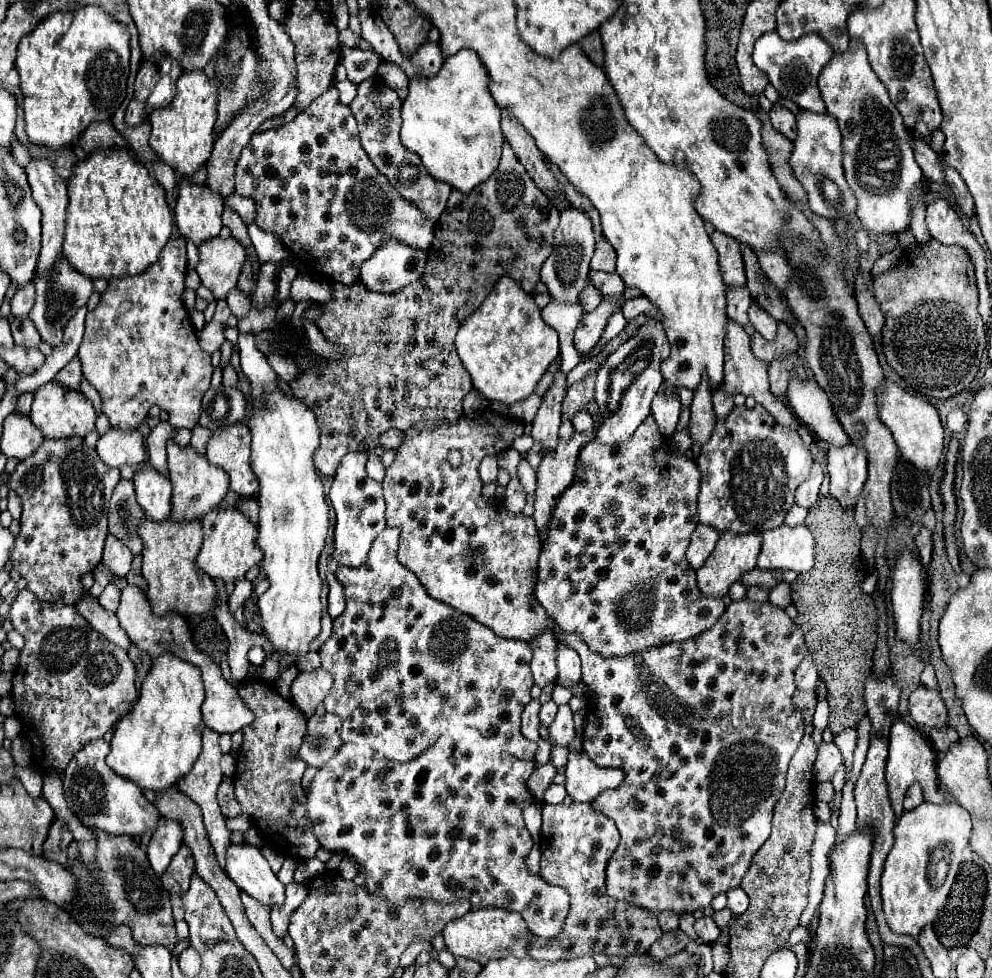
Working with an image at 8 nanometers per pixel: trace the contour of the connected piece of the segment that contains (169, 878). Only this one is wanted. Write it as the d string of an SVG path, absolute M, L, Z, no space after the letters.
M182 845L180 851L174 855L172 863L168 865L168 869L162 873L160 881L162 881L162 885L164 885L166 891L176 893L176 895L182 895L190 887L192 873L194 873L194 857L192 857L192 851L186 845Z

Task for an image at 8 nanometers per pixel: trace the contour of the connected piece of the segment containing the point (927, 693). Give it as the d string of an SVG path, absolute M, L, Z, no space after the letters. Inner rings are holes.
M920 685L908 697L908 711L920 727L944 727L948 723L946 705L938 691Z

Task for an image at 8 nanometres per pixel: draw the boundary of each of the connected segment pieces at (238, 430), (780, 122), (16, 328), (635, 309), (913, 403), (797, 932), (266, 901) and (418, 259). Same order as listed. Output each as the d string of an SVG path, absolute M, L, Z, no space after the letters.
M244 423L216 429L206 445L206 457L230 475L230 489L238 497L256 493L258 481L250 469L250 429Z
M776 103L770 109L770 121L772 121L772 127L778 133L782 133L784 137L788 137L790 141L796 137L796 119L794 119L794 113L790 113L786 107Z
M28 317L12 319L12 335L14 335L14 341L22 347L36 347L40 343L40 335Z
M638 297L638 299L632 299L632 301L626 301L624 307L622 307L622 315L626 321L632 321L634 317L642 315L642 313L648 313L650 309L644 309L644 305L652 305L646 297Z
M884 379L878 385L878 417L892 431L898 451L906 461L914 463L922 471L930 471L938 465L944 449L944 429L940 425L936 407L932 407L922 397L914 397L906 393L896 383Z
M796 927L796 929L790 933L788 945L796 945L796 943L810 943L810 933L808 933L806 927Z
M232 843L226 851L226 873L242 891L262 905L282 905L284 885L272 873L258 847L248 843Z
M386 241L360 269L360 281L368 291L396 293L418 281L424 273L426 253L398 241Z

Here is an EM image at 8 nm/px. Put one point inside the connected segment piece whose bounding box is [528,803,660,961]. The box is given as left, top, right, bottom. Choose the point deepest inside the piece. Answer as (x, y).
(576, 843)

